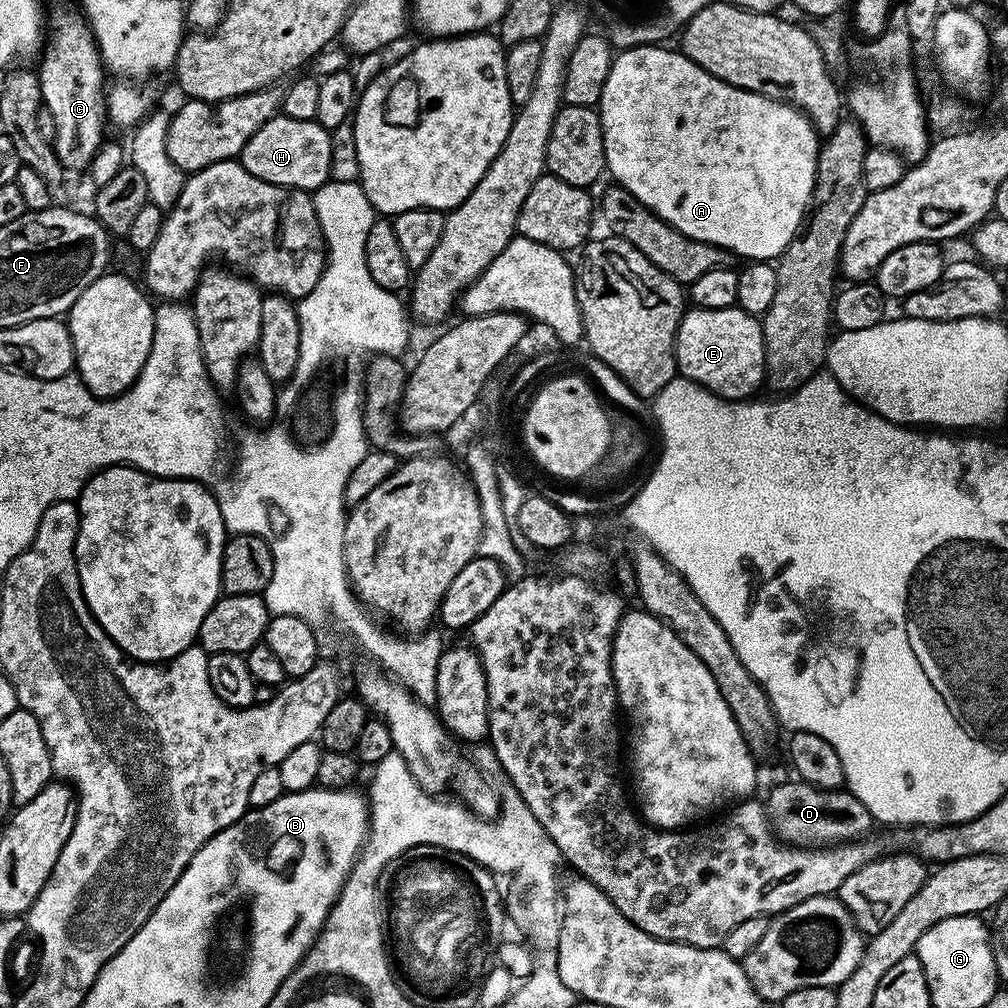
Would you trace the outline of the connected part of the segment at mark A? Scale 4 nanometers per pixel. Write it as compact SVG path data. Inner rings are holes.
M659 43L655 44L639 44L637 48L626 48L617 51L612 57L612 65L610 66L610 74L606 74L606 86L602 86L602 98L598 105L600 113L600 121L602 122L602 130L604 131L604 149L606 150L606 172L610 177L613 176L615 183L619 187L624 188L630 194L634 194L634 198L638 198L638 202L642 202L651 210L651 212L662 217L671 228L676 228L682 234L686 234L695 240L702 242L710 242L719 248L725 248L728 252L735 254L737 257L745 256L743 259L748 262L772 262L779 258L786 250L786 246L796 237L796 232L800 229L800 223L804 220L804 213L808 211L808 203L812 197L814 190L814 182L816 181L816 159L820 153L821 141L818 139L818 133L808 120L808 117L803 112L798 111L797 108L791 108L789 104L785 104L783 100L771 100L768 96L763 96L757 92L750 90L742 90L738 86L730 86L726 82L722 82L718 78L714 78L714 74L710 74L706 70L702 70L702 66L698 66L694 62L690 62L690 58L686 58L684 53L672 48L660 48Z

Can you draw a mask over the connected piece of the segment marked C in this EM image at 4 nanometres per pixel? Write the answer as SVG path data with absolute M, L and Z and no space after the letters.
M56 8L52 12L52 24L56 27L56 33L49 44L47 41L43 45L42 55L39 57L42 104L54 118L54 147L65 169L87 169L96 157L96 151L106 140L106 69L92 30L79 11Z

